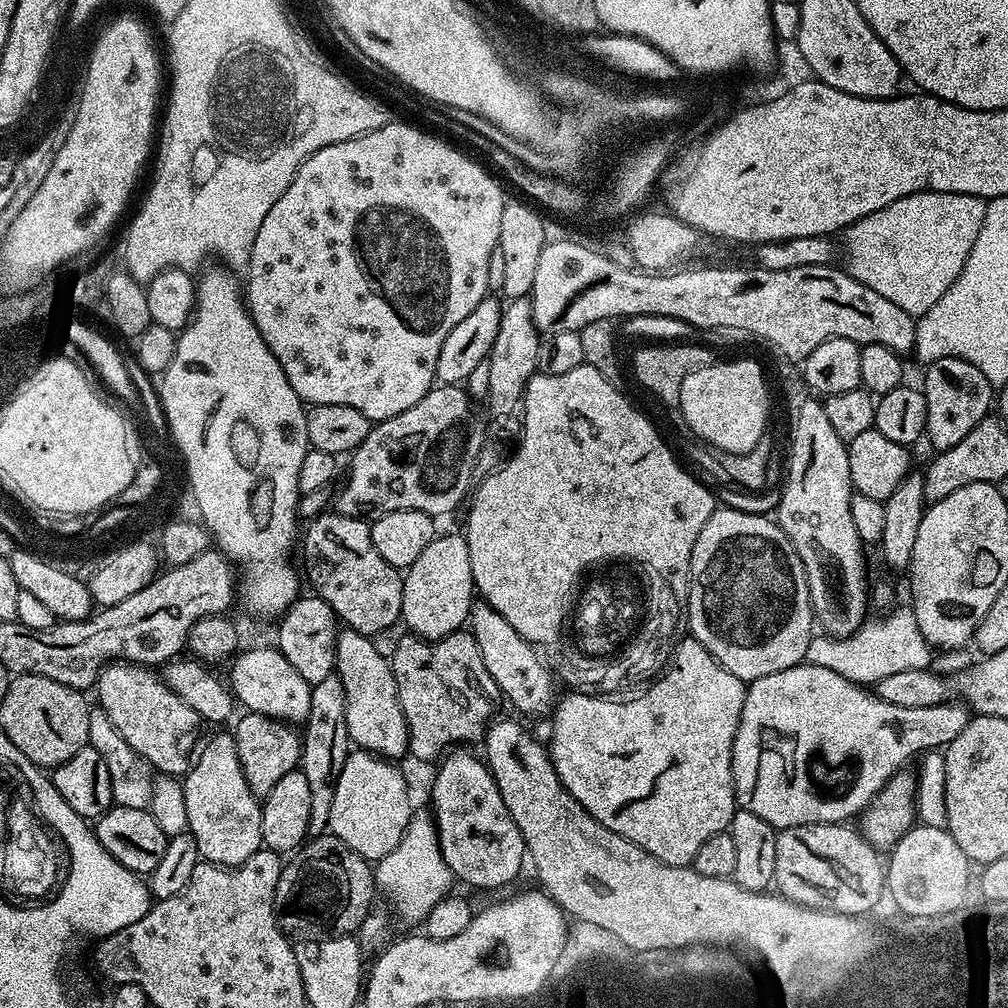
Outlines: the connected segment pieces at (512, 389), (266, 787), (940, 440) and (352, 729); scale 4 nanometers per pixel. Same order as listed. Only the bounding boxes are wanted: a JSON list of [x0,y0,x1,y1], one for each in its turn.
[[486,298,541,416],[234,711,302,798],[922,356,994,452],[336,627,408,762]]

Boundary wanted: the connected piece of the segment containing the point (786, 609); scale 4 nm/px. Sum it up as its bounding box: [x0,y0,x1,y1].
[686,507,814,684]

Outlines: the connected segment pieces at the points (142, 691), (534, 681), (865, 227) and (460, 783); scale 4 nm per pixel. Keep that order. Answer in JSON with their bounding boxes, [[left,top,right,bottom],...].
[[94,664,202,778],[470,602,558,716],[844,192,986,318],[430,750,526,888]]

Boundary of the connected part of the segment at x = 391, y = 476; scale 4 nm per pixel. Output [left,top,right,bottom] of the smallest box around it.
[334,384,486,518]

